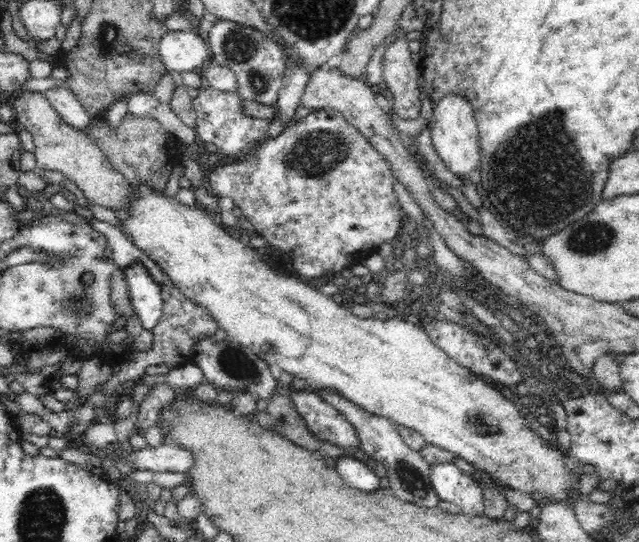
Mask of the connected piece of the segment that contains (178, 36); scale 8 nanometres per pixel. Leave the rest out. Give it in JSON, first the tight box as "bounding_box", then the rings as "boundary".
{"bounding_box":[158,31,212,72],"boundary":[[[167,31],[158,47],[168,72],[200,71],[212,61],[207,38],[198,32]]]}

